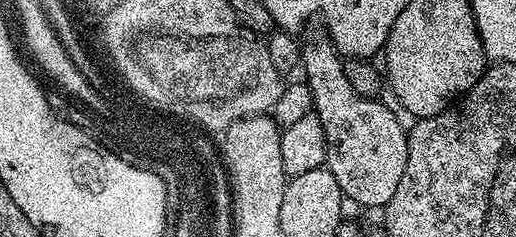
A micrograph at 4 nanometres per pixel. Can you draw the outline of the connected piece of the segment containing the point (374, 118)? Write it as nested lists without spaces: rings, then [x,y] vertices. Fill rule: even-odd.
[[[329,39],[310,40],[302,44],[301,75],[312,90],[312,109],[324,126],[326,143],[325,168],[340,186],[347,201],[355,200],[366,208],[385,209],[396,194],[404,166],[408,162],[408,132],[398,121],[399,113],[382,104],[381,99],[364,98],[352,90],[348,78],[344,78],[343,57]],[[398,115],[398,116],[397,116]]]

